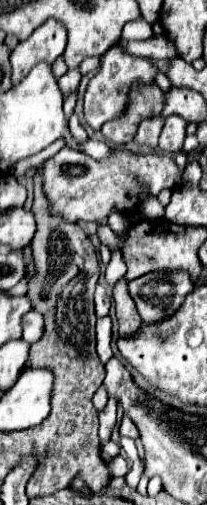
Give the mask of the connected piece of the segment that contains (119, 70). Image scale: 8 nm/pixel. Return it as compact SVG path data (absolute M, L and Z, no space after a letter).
M119 44L111 46L107 54L101 58L101 68L95 78L91 78L89 88L83 96L85 100L85 120L93 130L101 130L101 126L109 120L115 120L127 110L131 86L137 84L151 84L157 78L157 66L147 58L137 58L127 54Z

